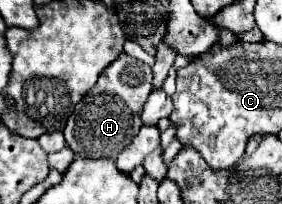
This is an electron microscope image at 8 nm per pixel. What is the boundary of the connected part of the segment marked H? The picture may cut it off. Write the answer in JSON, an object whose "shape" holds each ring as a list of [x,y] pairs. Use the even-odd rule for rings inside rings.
{"shape":[[[122,52],[108,68],[104,68],[96,86],[84,96],[84,100],[76,104],[64,128],[66,146],[80,158],[116,160],[122,148],[128,146],[136,136],[136,132],[140,130],[142,126],[140,112],[150,92],[152,92],[150,66]]]}

